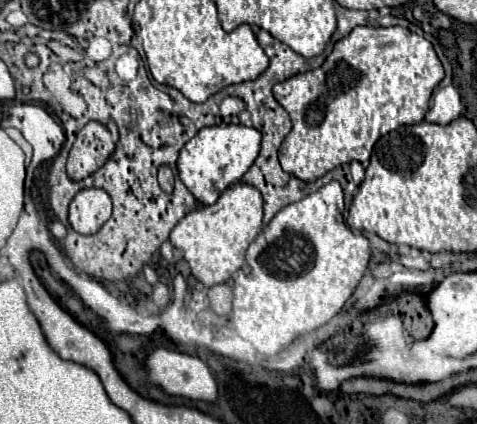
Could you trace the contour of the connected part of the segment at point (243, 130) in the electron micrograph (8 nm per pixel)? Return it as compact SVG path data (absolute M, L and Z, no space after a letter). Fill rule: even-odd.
M242 124L228 126L208 126L198 130L198 134L184 144L178 156L178 176L184 186L202 204L214 204L220 194L236 184L244 172L252 166L260 152L260 132Z

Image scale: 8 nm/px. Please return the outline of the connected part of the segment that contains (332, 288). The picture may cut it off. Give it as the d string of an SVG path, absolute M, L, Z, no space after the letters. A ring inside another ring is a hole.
M338 182L284 206L246 250L246 264L234 278L232 324L258 352L274 356L296 336L334 318L352 296L370 260L370 242L354 234L342 216L344 194Z

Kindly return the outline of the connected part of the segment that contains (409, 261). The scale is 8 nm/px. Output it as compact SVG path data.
M404 254L400 256L400 264L404 264L406 268L416 268L416 270L428 270L430 264L422 254Z

